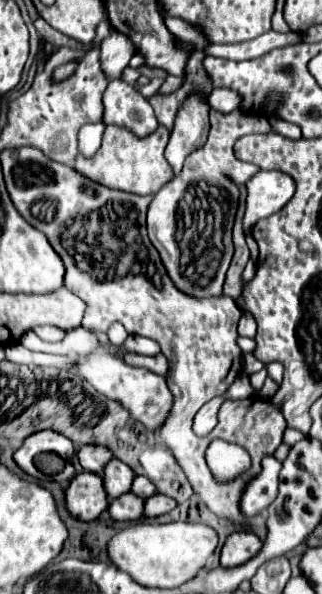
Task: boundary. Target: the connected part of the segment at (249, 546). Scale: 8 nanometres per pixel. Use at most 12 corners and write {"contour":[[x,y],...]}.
{"contour":[[251,531],[227,537],[221,567],[239,567],[253,559],[263,543]]}

